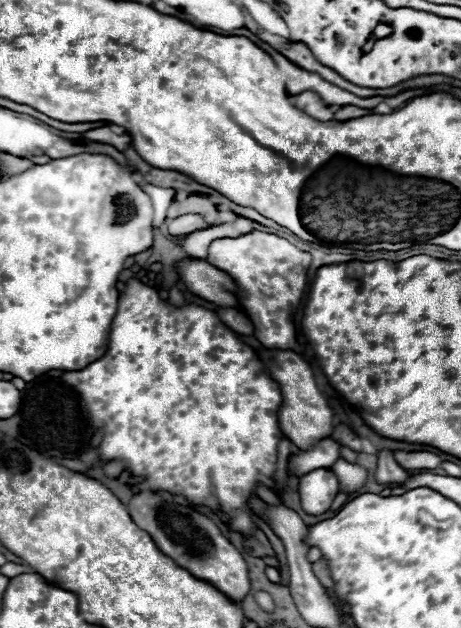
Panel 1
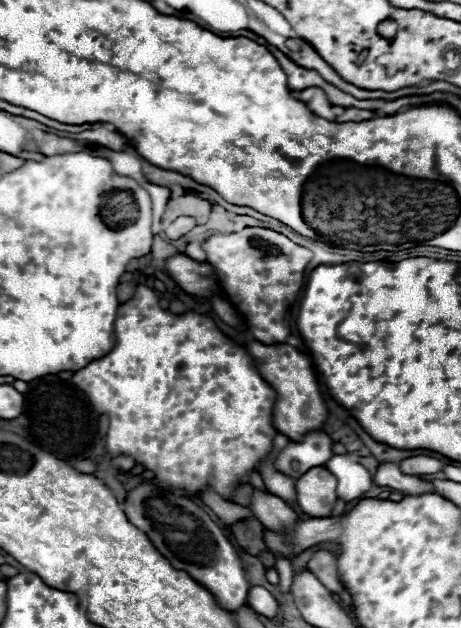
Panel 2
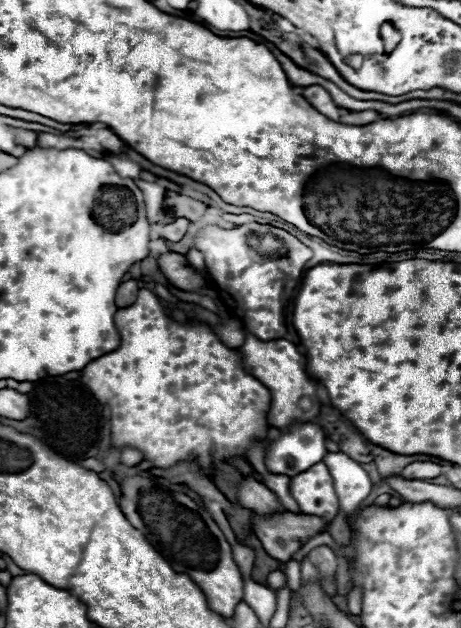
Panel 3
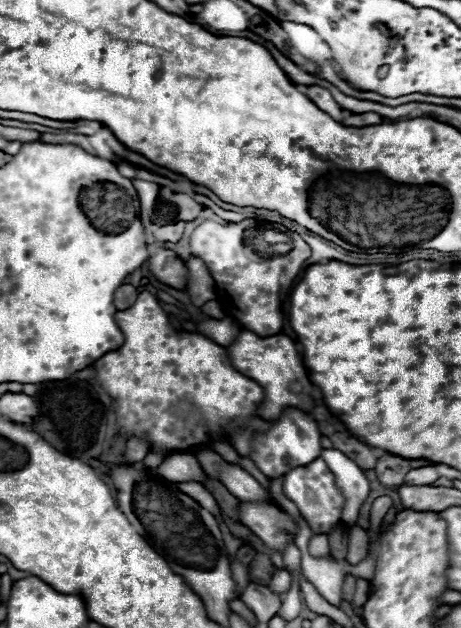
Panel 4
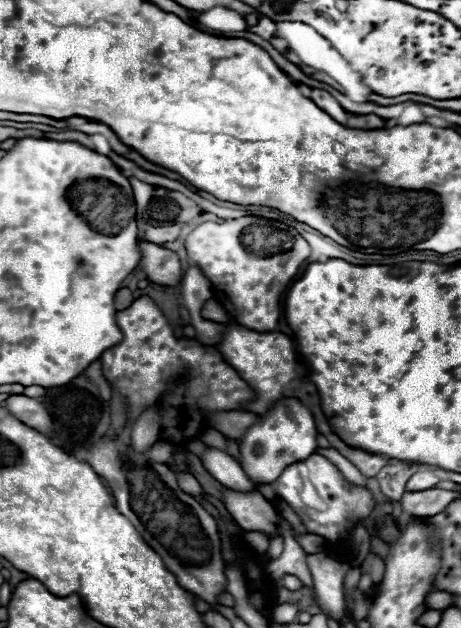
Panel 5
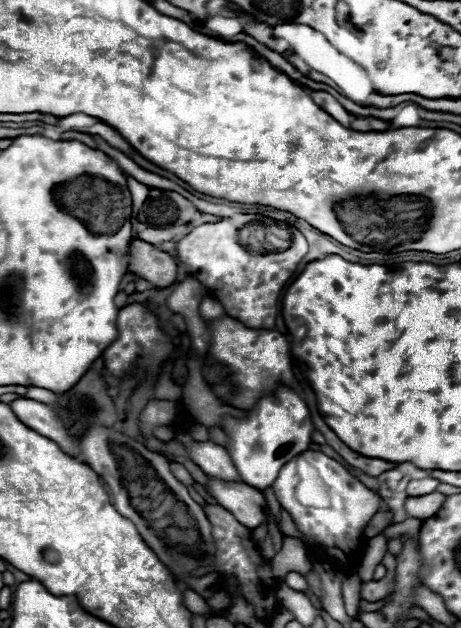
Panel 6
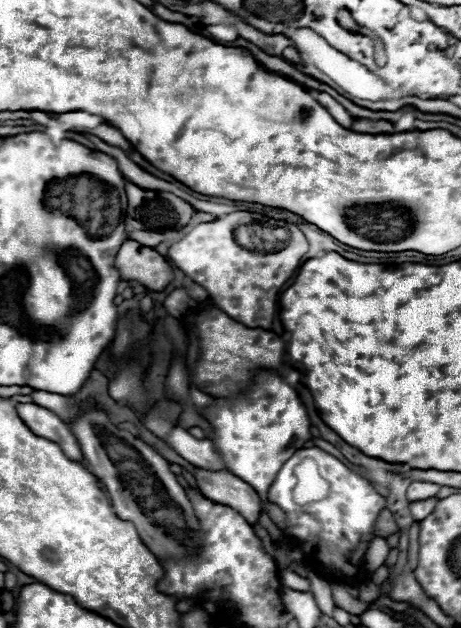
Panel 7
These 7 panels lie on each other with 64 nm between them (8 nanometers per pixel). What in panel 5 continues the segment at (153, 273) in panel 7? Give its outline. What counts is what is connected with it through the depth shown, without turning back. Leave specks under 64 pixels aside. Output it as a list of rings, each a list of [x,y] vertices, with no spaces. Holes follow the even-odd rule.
[[[140,242],[140,246],[142,246],[140,268],[146,272],[146,276],[156,284],[178,286],[182,278],[182,266],[178,256],[172,250],[166,250],[158,244]]]

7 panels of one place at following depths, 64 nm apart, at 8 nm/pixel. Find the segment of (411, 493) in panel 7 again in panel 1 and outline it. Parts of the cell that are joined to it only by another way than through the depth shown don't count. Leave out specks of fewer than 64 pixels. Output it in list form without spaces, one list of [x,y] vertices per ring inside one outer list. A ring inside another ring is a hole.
[[[396,450],[394,458],[406,470],[430,470],[430,468],[438,468],[442,464],[440,456],[436,456],[432,452],[404,452],[404,450]]]

